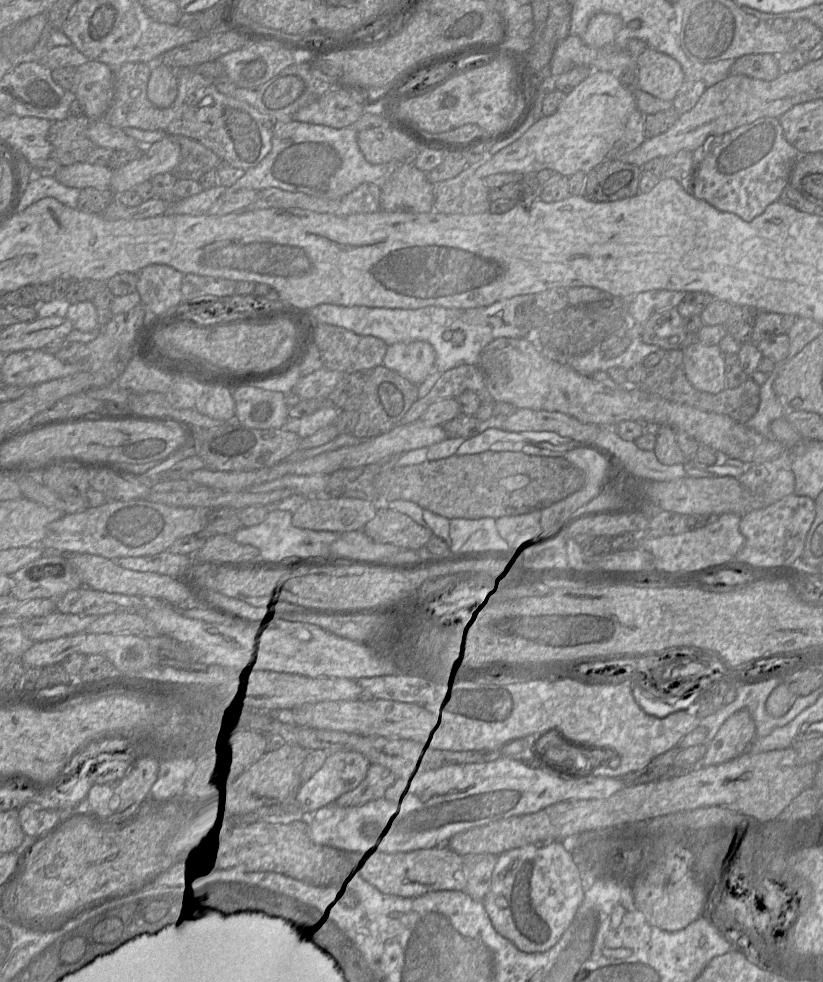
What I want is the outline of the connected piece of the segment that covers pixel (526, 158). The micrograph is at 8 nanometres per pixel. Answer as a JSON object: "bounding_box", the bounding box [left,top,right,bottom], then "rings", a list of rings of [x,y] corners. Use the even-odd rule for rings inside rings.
{"bounding_box":[475,70,635,178],"rings":[[[594,70],[566,94],[554,114],[543,116],[519,139],[479,165],[475,175],[485,178],[502,172],[528,173],[550,169],[570,177],[577,171],[589,172],[607,159],[607,154],[623,135],[628,117],[635,109],[632,91],[624,88],[611,72]]]}

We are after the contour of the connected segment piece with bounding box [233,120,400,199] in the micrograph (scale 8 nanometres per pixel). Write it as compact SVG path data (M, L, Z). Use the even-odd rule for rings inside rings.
M290 120L275 122L272 147L268 155L255 167L248 169L233 185L235 188L280 188L310 196L337 199L348 194L364 182L382 186L400 162L369 163L357 144L357 132L352 126L333 128Z

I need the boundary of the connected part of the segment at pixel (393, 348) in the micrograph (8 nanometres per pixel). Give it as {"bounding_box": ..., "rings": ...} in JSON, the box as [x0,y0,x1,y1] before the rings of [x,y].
{"bounding_box":[382,341,436,385],"rings":[[[424,341],[389,345],[382,363],[383,366],[417,385],[436,371],[434,364],[435,350],[431,344]]]}

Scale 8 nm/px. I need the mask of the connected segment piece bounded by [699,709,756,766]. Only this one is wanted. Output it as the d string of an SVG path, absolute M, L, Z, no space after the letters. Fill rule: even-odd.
M741 709L720 727L699 766L710 766L731 761L748 750L756 738L756 726L750 713Z

